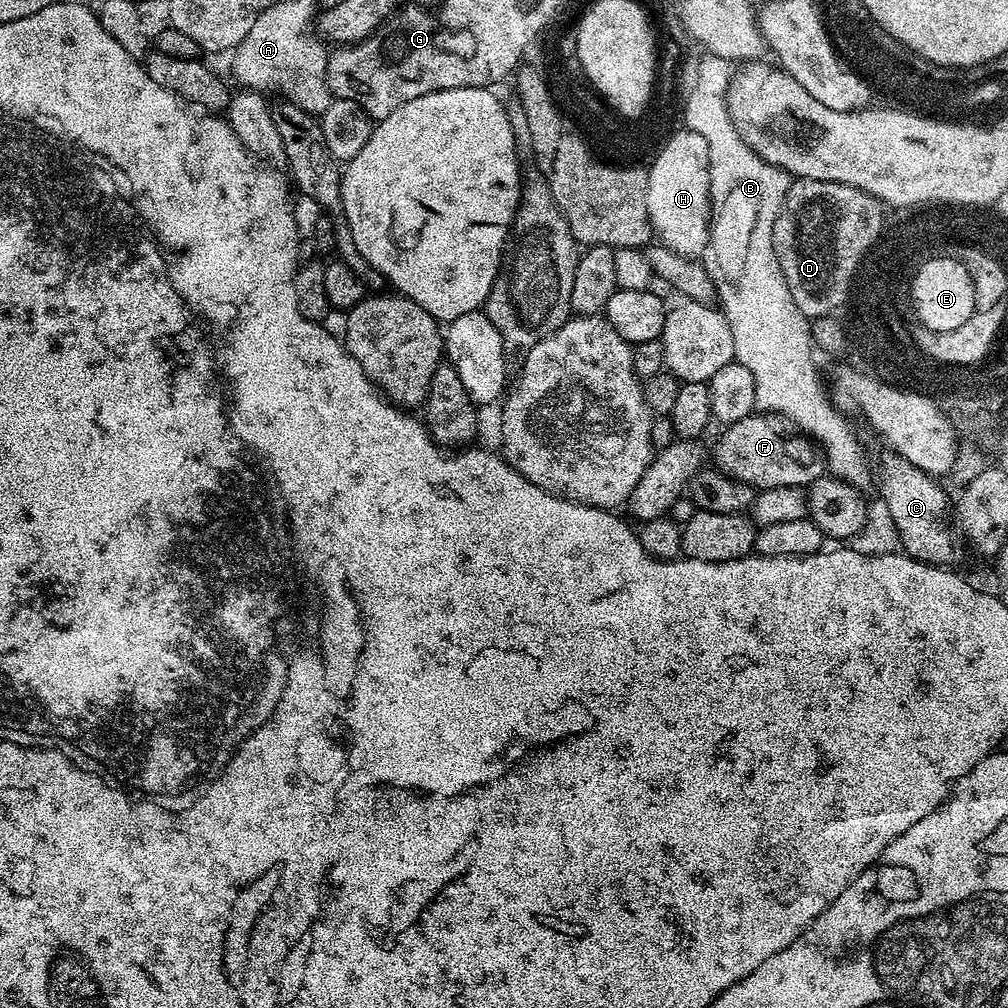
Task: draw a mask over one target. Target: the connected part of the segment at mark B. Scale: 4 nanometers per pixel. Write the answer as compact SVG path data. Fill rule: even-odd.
M694 102L687 103L682 107L682 114L686 123L687 131L694 134L702 134L702 138L706 138L706 150L710 158L710 198L712 199L712 224L708 227L708 244L704 247L702 261L706 273L706 280L709 285L716 287L716 296L720 299L718 303L719 311L724 313L727 320L732 337L734 338L734 360L735 363L746 366L746 370L750 370L750 374L754 374L754 386L756 387L756 407L761 413L775 414L783 418L789 425L795 426L809 440L820 445L826 461L826 468L833 477L843 478L847 483L853 486L861 486L868 480L868 460L864 457L864 448L856 441L846 421L842 420L838 415L837 409L830 401L829 393L820 385L820 376L816 373L816 364L812 361L814 355L814 345L811 330L809 328L809 317L802 314L802 310L798 310L798 306L794 302L794 298L790 294L790 290L786 286L786 282L782 278L782 270L778 266L778 258L774 254L774 222L778 218L778 214L782 210L782 202L788 193L790 177L787 172L776 166L770 166L770 162L766 162L762 158L758 158L758 154L754 154L754 150L750 150L750 146L746 146L746 142L742 142L742 138L738 134L738 130L730 132L730 136L722 136L720 128L718 128L718 102Z

